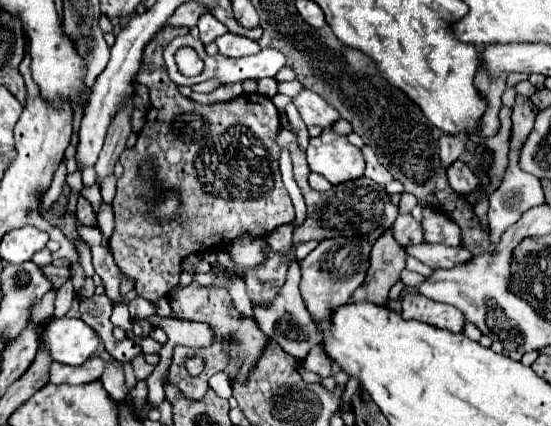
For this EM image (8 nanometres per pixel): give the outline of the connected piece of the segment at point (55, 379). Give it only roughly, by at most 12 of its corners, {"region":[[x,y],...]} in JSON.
{"region":[[99,356],[81,366],[53,362],[51,384],[87,384],[101,378]]}

